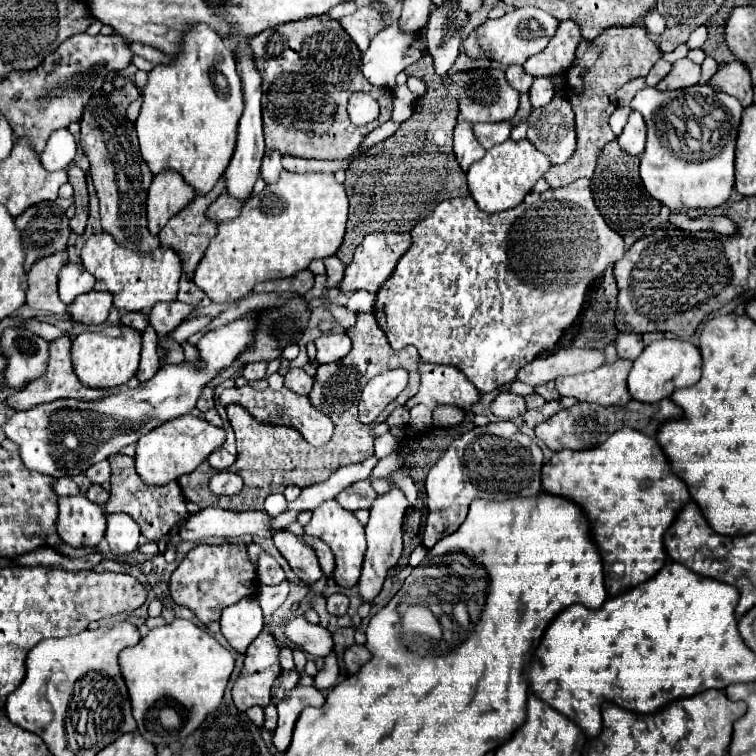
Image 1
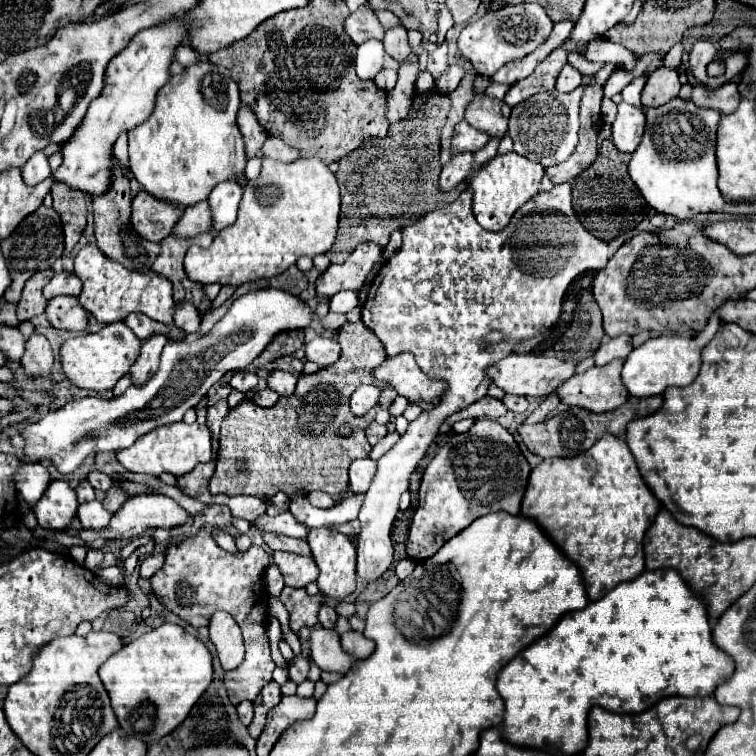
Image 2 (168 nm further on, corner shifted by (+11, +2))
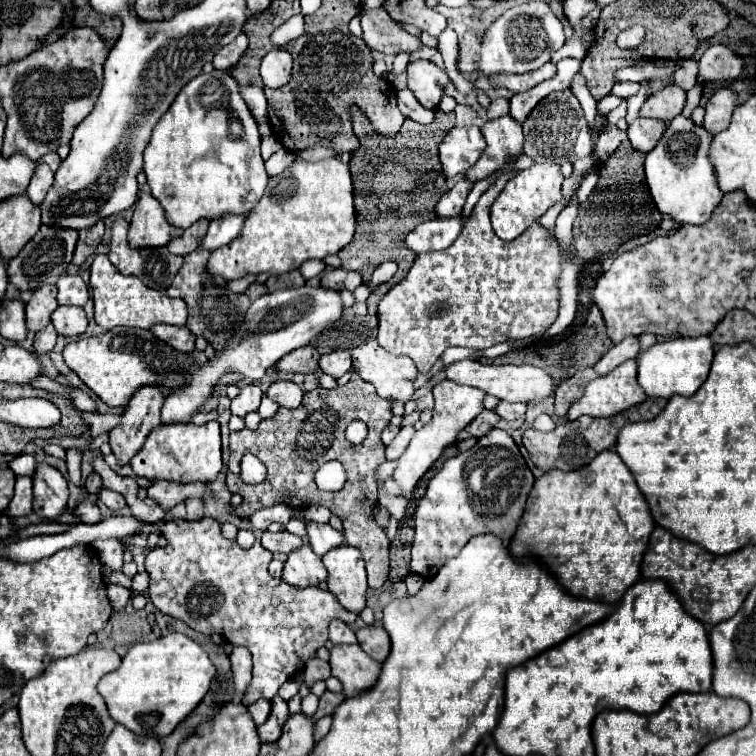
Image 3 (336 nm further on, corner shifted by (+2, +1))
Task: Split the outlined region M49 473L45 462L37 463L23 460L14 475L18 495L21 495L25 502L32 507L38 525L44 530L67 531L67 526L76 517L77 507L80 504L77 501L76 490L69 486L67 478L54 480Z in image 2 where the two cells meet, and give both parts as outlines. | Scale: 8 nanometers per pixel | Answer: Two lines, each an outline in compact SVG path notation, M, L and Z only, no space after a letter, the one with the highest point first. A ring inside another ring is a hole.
M22 461L14 475L18 495L21 495L29 506L33 507L39 497L47 490L52 477L45 462Z
M67 478L52 479L47 490L33 505L32 512L44 530L67 531L67 526L76 517L80 503L77 501L76 490L68 482Z

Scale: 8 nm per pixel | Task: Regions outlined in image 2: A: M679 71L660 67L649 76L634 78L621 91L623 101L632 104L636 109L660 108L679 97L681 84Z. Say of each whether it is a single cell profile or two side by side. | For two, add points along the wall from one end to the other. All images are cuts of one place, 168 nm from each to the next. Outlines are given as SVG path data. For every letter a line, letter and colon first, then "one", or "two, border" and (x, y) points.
A: two, border (647, 76), (639, 94), (640, 104), (643, 107)

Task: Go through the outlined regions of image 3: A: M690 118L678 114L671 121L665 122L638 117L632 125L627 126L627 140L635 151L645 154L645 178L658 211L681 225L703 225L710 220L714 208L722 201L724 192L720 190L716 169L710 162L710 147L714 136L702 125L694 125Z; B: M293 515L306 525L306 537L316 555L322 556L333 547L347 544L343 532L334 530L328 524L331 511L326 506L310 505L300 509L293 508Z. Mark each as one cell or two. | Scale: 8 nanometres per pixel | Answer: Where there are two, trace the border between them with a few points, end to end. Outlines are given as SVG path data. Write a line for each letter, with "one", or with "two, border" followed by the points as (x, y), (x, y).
A: two, border (667, 122), (661, 137), (645, 154)
B: two, border (305, 508), (304, 515), (308, 520), (327, 523)

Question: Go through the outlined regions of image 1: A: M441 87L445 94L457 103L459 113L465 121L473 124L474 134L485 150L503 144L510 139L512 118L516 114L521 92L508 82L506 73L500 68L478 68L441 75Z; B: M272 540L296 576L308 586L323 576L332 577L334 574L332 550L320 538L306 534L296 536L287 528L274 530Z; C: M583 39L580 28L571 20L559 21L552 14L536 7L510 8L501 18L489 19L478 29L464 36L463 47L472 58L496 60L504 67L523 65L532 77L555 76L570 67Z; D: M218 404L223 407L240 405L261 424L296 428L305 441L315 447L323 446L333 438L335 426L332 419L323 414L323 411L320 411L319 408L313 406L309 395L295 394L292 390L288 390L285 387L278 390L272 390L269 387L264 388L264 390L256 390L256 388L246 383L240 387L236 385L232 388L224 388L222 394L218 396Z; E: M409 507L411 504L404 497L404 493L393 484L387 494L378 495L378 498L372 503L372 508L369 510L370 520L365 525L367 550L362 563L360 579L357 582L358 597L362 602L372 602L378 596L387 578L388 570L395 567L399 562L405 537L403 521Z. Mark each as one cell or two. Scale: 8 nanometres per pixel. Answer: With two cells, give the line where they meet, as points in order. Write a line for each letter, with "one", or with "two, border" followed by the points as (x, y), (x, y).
A: two, border (509, 120), (477, 122), (473, 125)
B: two, border (302, 536), (315, 551), (319, 567), (324, 575)
C: two, border (559, 21), (553, 35), (545, 46), (540, 51), (531, 55), (523, 64)
D: one
E: one

